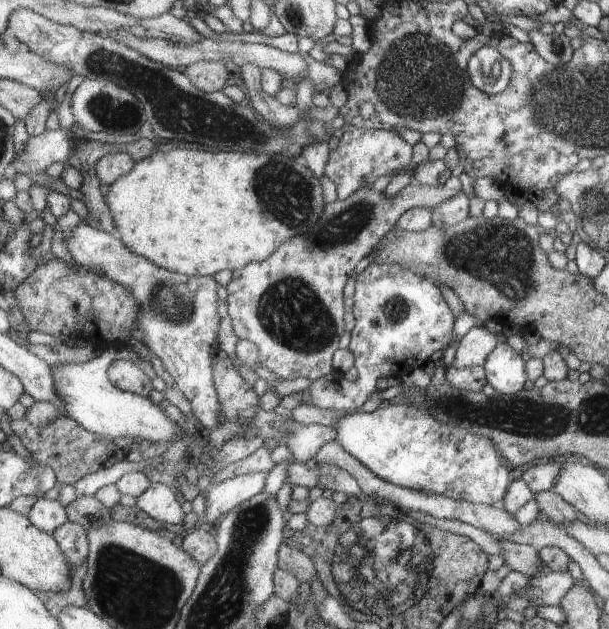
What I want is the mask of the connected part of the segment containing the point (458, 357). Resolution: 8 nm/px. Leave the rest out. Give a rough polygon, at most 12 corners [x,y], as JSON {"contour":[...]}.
{"contour":[[486,327],[461,339],[451,366],[484,366],[498,339]]}

